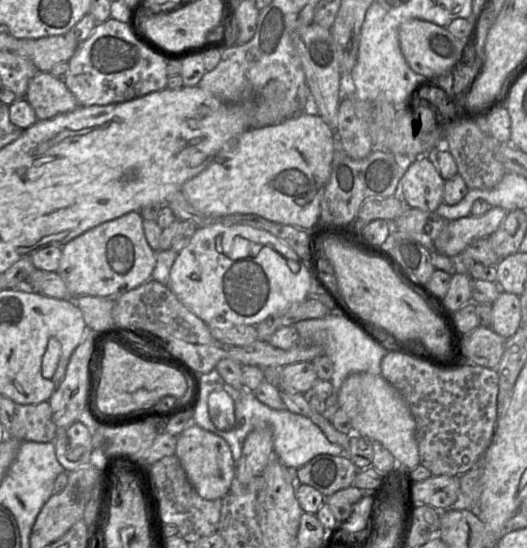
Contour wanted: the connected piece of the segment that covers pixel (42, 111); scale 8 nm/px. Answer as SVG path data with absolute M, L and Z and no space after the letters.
M39 71L28 84L25 99L36 113L37 120L74 111L79 103L72 92L49 72Z

